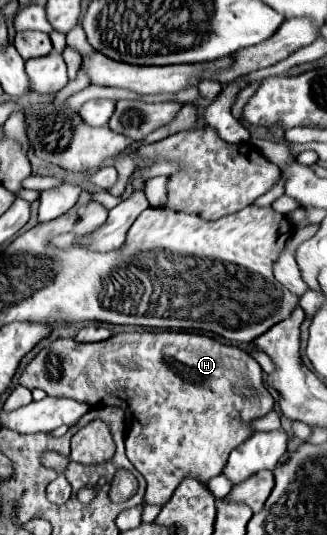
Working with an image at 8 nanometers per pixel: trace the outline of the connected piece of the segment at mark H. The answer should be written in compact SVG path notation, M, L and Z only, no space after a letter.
M121 332L117 336L111 336L109 340L105 342L97 342L97 344L79 344L71 338L57 338L57 340L49 340L49 344L29 362L29 366L25 368L25 372L21 374L19 378L19 384L33 390L33 388L41 388L45 390L49 396L55 396L55 398L71 398L71 400L77 400L77 402L83 402L91 408L97 408L97 406L119 406L125 410L126 426L130 426L125 439L126 455L135 468L145 476L147 480L147 494L145 494L145 504L155 504L155 506L163 506L167 504L167 500L171 500L171 496L175 494L175 488L183 482L183 478L193 478L201 484L207 484L211 478L219 476L221 470L225 468L225 462L231 454L233 448L237 448L239 444L243 444L243 440L251 438L253 436L253 428L251 428L251 422L257 420L257 418L263 418L267 416L267 412L273 410L273 404L275 400L271 400L271 394L267 392L265 384L263 384L263 370L261 366L255 362L253 356L249 356L247 352L243 352L241 348L235 348L235 346L225 346L209 336L201 336L201 334L189 334L189 332Z

